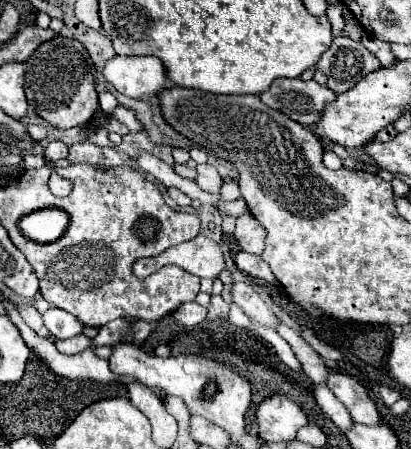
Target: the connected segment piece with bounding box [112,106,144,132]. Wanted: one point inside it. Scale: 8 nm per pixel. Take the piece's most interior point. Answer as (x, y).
(127, 116)

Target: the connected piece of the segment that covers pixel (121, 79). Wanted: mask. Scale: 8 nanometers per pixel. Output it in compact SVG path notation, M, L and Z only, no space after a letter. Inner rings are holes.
M114 56L104 66L104 78L130 98L156 98L164 90L168 74L154 56Z

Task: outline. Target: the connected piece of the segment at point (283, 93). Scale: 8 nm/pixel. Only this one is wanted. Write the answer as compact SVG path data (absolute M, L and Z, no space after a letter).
M276 78L260 98L266 106L286 114L298 124L310 126L322 118L322 112L336 98L336 92L330 92L328 86L316 80Z

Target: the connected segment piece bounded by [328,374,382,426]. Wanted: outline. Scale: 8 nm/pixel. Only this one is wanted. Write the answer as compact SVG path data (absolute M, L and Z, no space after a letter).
M330 374L328 388L348 408L348 412L352 414L352 418L356 422L366 424L366 426L382 424L382 418L372 402L372 398L368 396L368 390L356 378L344 378L338 374Z

